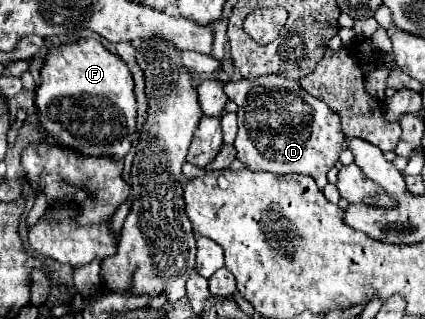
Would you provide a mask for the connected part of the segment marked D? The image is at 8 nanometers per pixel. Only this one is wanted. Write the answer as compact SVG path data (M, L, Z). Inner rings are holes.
M262 75L256 79L238 79L230 81L224 87L226 95L238 105L238 135L234 141L234 147L238 151L238 159L246 163L252 171L268 171L274 175L286 175L286 173L302 173L310 175L320 189L324 189L326 173L334 163L338 161L338 155L342 149L346 149L346 135L342 133L338 115L330 111L322 101L308 95L300 89L298 81L286 81L282 77L274 75ZM272 115L280 115L280 121L274 121Z

